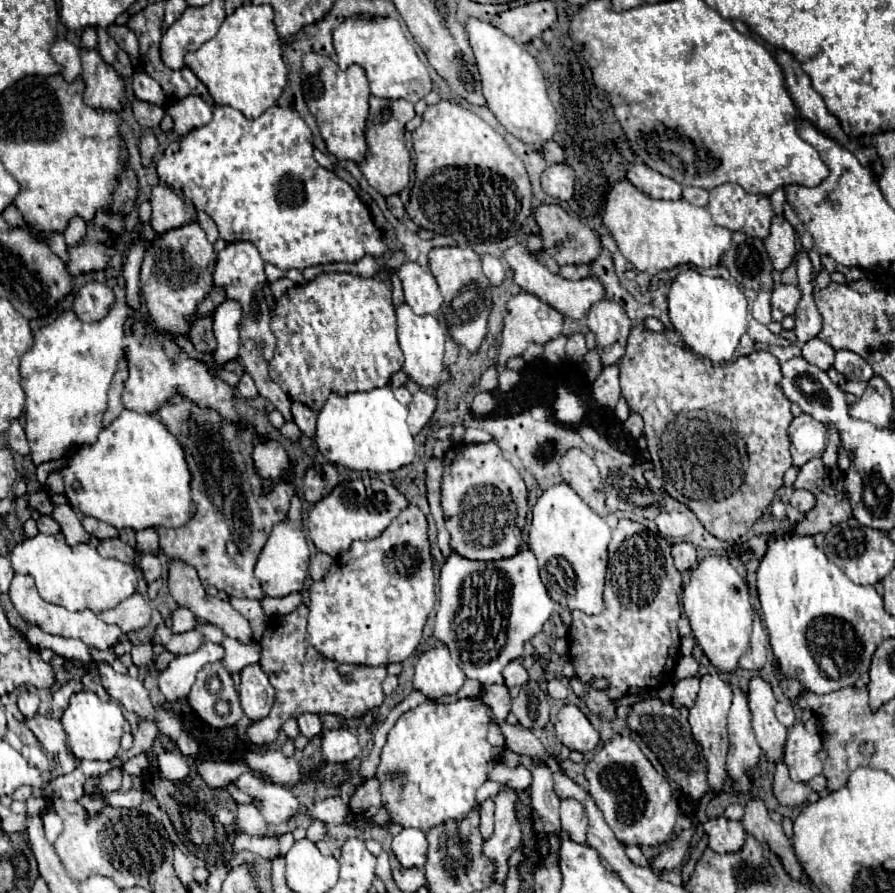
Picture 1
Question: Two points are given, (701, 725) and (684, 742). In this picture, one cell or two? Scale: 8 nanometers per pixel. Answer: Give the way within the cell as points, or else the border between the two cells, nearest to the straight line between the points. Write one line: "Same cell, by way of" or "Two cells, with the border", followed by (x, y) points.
Two cells, with the border (688, 716), (688, 721), (691, 725), (693, 736), (695, 737), (695, 740), (702, 746), (703, 754), (707, 759), (708, 781), (711, 792)

